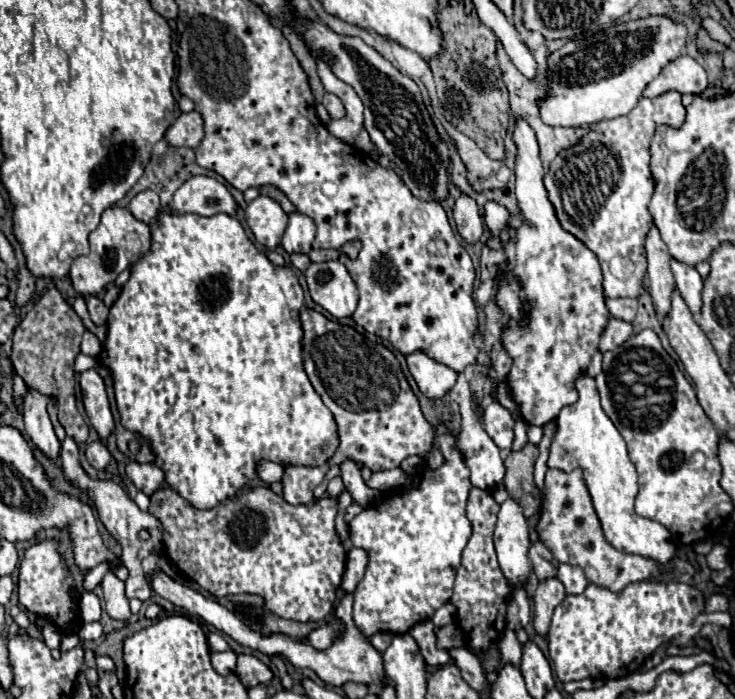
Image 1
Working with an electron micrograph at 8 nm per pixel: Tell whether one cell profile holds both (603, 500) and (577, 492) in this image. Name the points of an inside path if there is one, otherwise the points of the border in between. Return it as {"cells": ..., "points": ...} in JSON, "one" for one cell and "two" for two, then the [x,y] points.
{"cells":"two","points":[[561,470],[571,472],[577,467],[583,470],[584,480],[592,497],[593,509],[595,509],[597,517],[600,519],[601,528]]}

